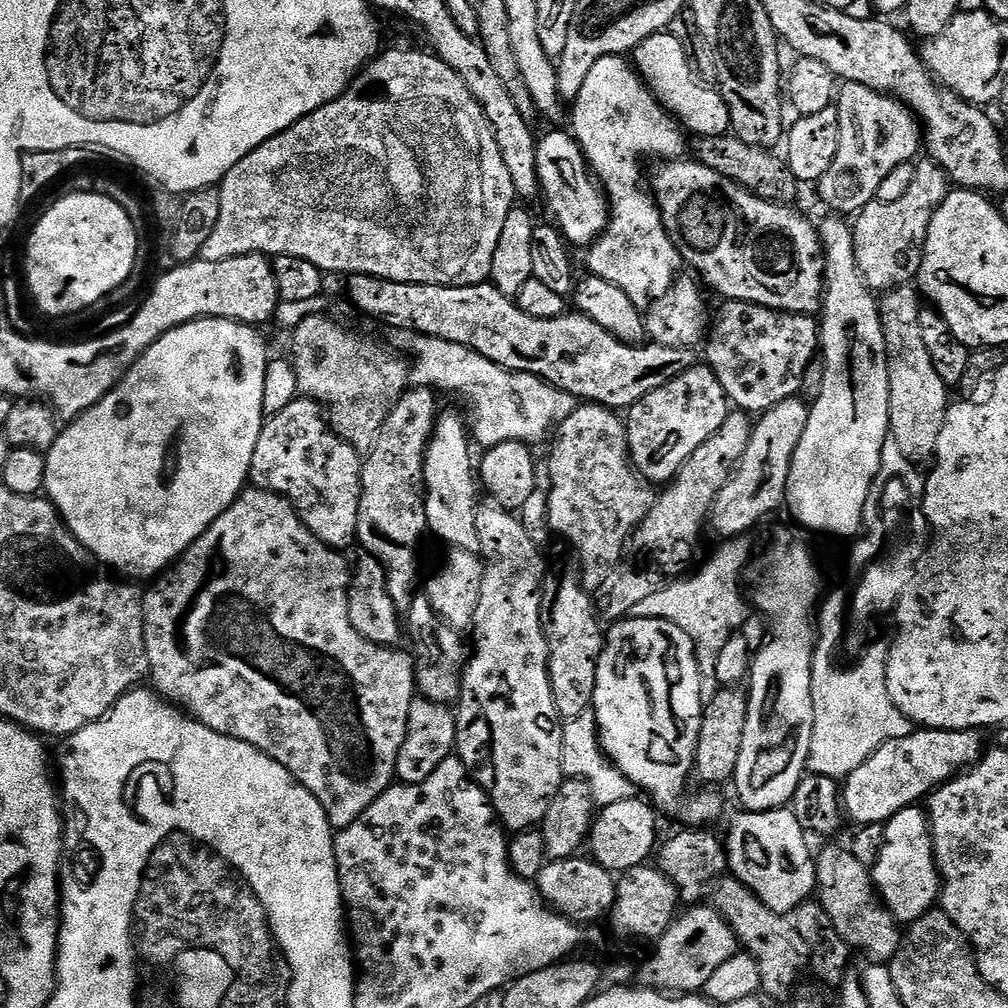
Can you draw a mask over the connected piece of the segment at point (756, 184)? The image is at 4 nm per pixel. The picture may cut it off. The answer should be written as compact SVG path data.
M729 134L727 136L697 136L691 141L690 152L699 163L710 170L718 170L718 174L738 182L758 198L775 204L791 205L793 203L792 199L796 196L798 182L790 170L787 159L783 155L775 156L777 154L775 151L750 146L739 140L736 135Z

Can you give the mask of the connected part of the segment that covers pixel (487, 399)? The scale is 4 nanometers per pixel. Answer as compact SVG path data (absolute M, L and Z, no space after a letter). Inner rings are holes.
M403 330L397 331L393 336L396 337L390 341L391 347L406 354L410 361L410 380L415 387L433 390L445 388L448 392L457 392L476 411L472 420L470 416L470 432L475 443L481 444L481 449L487 450L502 442L514 442L515 440L520 440L529 446L535 445L535 440L542 439L548 431L551 433L570 414L574 414L574 410L578 407L577 397L563 392L561 388L548 384L538 376L506 370L502 366L490 362L490 358L482 358L482 354L478 354L466 346L458 346L454 342L446 342L442 338L422 336Z

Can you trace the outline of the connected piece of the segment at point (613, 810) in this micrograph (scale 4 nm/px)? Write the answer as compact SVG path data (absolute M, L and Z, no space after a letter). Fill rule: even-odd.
M647 799L616 800L610 806L600 808L592 821L590 833L591 859L601 864L607 872L623 874L632 868L649 863L648 855L658 848L656 840L656 816L658 812Z

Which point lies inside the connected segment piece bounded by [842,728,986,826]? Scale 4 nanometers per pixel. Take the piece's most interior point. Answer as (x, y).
(900, 773)

